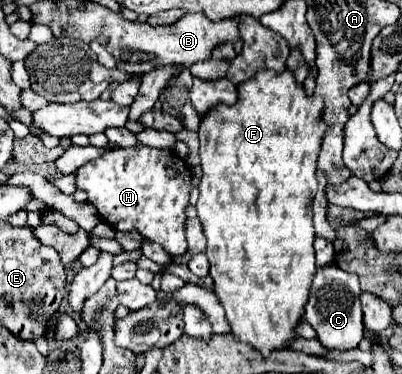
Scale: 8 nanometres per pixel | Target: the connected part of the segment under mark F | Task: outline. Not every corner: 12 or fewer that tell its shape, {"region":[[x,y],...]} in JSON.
{"region":[[260,70],[198,128],[232,336],[290,348],[322,102]]}

